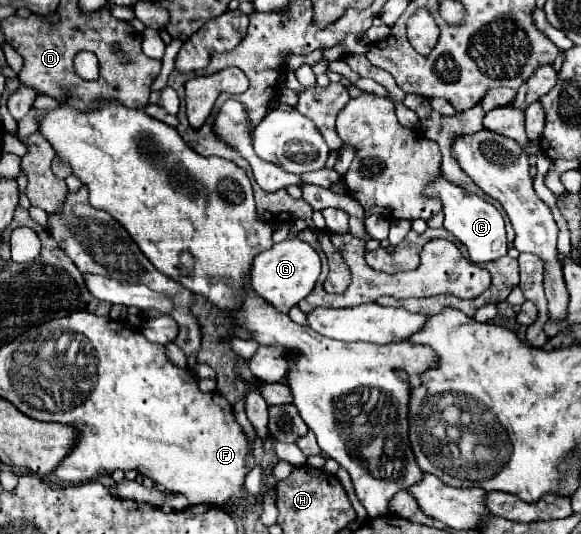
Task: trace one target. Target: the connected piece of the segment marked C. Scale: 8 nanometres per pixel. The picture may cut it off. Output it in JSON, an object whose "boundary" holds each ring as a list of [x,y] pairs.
{"boundary":[[[442,175],[436,181],[432,181],[430,185],[426,185],[426,189],[422,193],[424,193],[424,197],[436,197],[442,203],[444,229],[468,247],[470,261],[486,263],[486,261],[494,261],[502,255],[507,255],[508,240],[506,229],[504,229],[504,219],[492,203],[486,203],[478,195],[468,193],[466,189],[446,181],[446,177],[442,177]]]}

